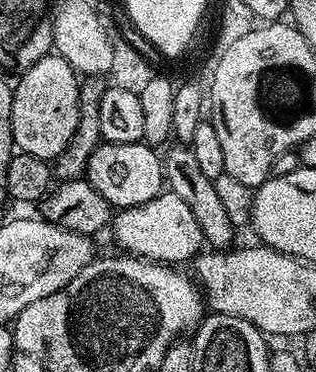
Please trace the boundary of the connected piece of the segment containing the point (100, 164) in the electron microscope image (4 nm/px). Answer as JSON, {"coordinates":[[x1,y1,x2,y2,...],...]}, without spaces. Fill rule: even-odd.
{"coordinates":[[100,142,97,150,93,150,93,154,89,158,85,178,91,183,93,190,97,190,97,194,101,194,101,198,105,198,119,210,141,206,153,198,157,198,165,188,160,153,146,142,137,144]]}

